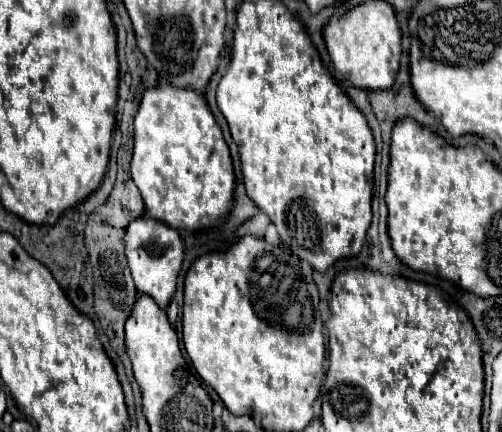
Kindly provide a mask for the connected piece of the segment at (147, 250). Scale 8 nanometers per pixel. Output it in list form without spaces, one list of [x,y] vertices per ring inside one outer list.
[[[142,214],[140,218],[134,218],[126,228],[124,252],[126,252],[128,268],[134,278],[136,290],[140,294],[152,296],[158,306],[166,308],[174,290],[176,290],[176,278],[178,278],[182,258],[184,258],[180,234],[174,228],[170,228],[168,224]]]

